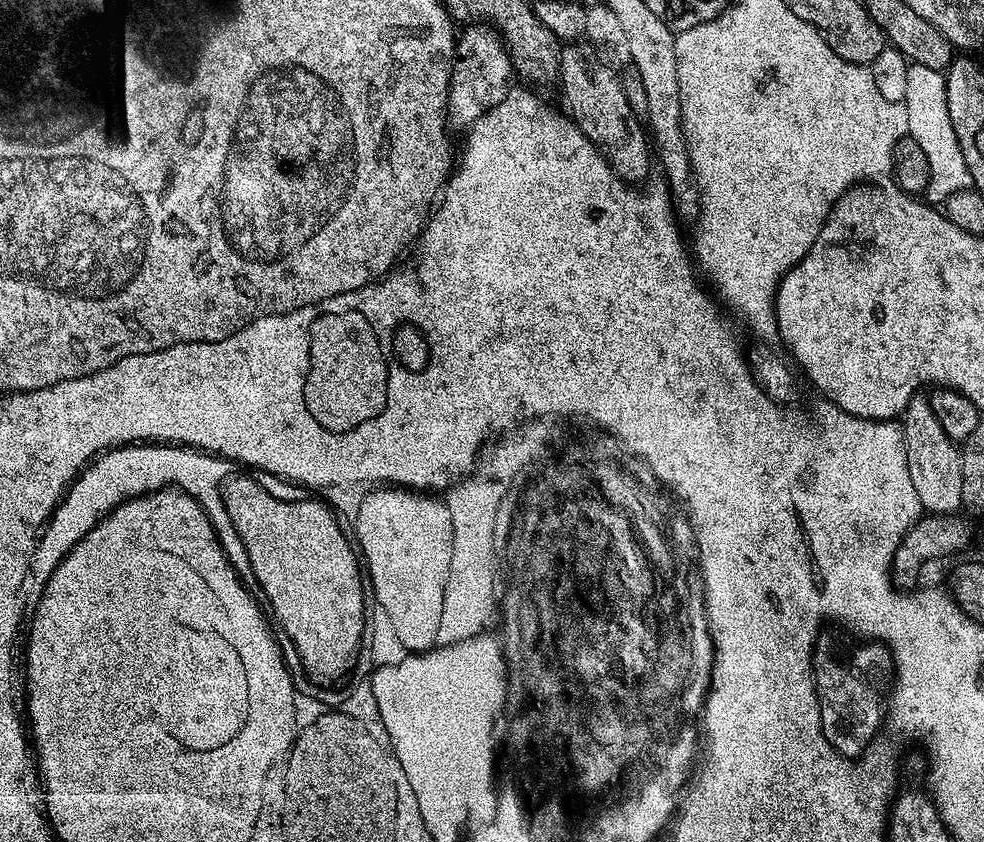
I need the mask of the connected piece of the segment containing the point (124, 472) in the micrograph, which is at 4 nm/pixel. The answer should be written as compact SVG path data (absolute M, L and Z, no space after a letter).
M124 450L102 460L92 472L88 472L74 490L66 496L64 504L58 504L58 514L88 516L95 522L108 516L121 504L144 493L155 492L169 486L184 491L200 503L201 512L211 513L212 503L220 500L218 485L223 476L232 476L238 466L234 458L202 458L186 452L166 452L166 450Z

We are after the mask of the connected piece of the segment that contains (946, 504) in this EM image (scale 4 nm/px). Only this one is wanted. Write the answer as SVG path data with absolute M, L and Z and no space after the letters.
M913 398L902 414L904 441L908 451L910 478L918 490L921 509L928 514L956 514L964 504L962 494L962 458L957 441L942 430L942 422L934 418L931 399Z

